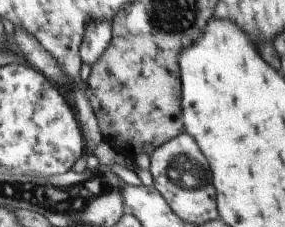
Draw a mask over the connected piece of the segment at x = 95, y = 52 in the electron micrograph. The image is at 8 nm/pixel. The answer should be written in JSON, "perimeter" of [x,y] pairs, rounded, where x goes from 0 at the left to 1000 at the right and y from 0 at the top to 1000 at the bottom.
{"perimeter":[[[396,84],[375,93],[319,93],[305,101],[291,145],[288,194],[277,211],[277,242],[288,278],[323,286],[361,242],[389,181]]]}

